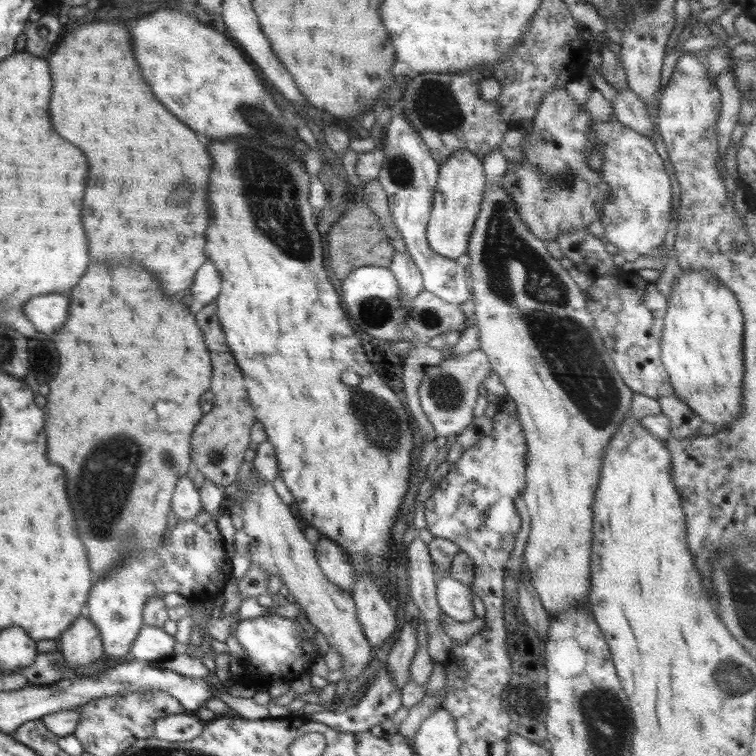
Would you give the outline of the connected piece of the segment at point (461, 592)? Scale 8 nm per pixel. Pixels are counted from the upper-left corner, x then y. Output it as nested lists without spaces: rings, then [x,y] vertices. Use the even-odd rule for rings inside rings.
[[[448,577],[438,578],[437,600],[442,613],[458,622],[470,622],[475,619],[473,590],[470,585]]]

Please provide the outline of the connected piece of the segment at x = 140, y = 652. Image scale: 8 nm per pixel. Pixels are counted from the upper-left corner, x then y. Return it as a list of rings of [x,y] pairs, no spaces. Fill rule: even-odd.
[[[144,625],[132,642],[129,658],[143,661],[162,661],[174,655],[175,636],[170,636],[162,627]]]

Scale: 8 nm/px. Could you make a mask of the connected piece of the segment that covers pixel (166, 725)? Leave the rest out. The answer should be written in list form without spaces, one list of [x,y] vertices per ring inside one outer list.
[[[188,710],[180,714],[169,714],[164,718],[158,718],[153,726],[153,736],[161,742],[192,741],[203,731],[204,722],[195,712]]]

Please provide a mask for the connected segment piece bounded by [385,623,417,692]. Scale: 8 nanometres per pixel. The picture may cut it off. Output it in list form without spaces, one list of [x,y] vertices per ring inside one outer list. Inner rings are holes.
[[[404,624],[400,638],[394,640],[388,656],[385,670],[392,676],[398,691],[408,684],[410,678],[410,665],[417,652],[417,632],[412,624]]]

